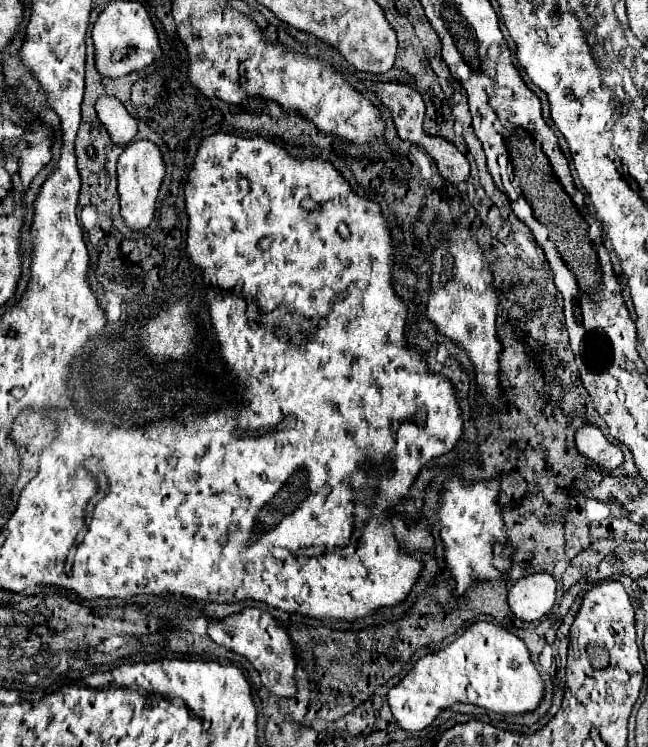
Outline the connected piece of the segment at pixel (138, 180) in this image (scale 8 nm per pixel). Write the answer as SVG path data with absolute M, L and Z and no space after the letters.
M137 140L128 143L117 161L117 191L120 201L120 212L127 227L133 230L145 230L156 211L156 197L158 189L164 179L164 161L160 149L149 140Z

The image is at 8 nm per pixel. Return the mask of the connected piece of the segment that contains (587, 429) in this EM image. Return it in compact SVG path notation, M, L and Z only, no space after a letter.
M584 425L576 431L576 445L582 455L594 459L598 465L606 469L620 467L624 463L624 453L618 445L610 443L604 433L594 425Z

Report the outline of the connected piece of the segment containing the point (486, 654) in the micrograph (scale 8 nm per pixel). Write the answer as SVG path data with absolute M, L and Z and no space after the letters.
M478 621L478 623L470 625L448 647L440 649L438 653L428 653L428 655L420 657L418 663L408 671L408 675L402 677L400 683L388 691L386 697L388 697L390 711L400 729L422 731L430 723L434 723L434 719L440 715L440 711L450 709L454 703L472 703L472 705L486 707L500 715L534 713L544 697L544 679L536 671L536 667L530 659L530 651L520 637L516 637L514 633L506 631L504 627L500 627L496 623Z

